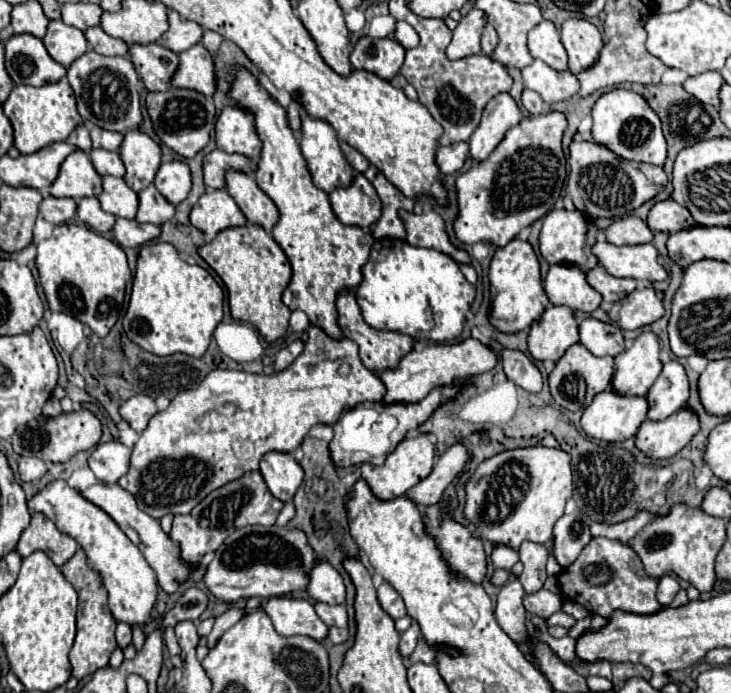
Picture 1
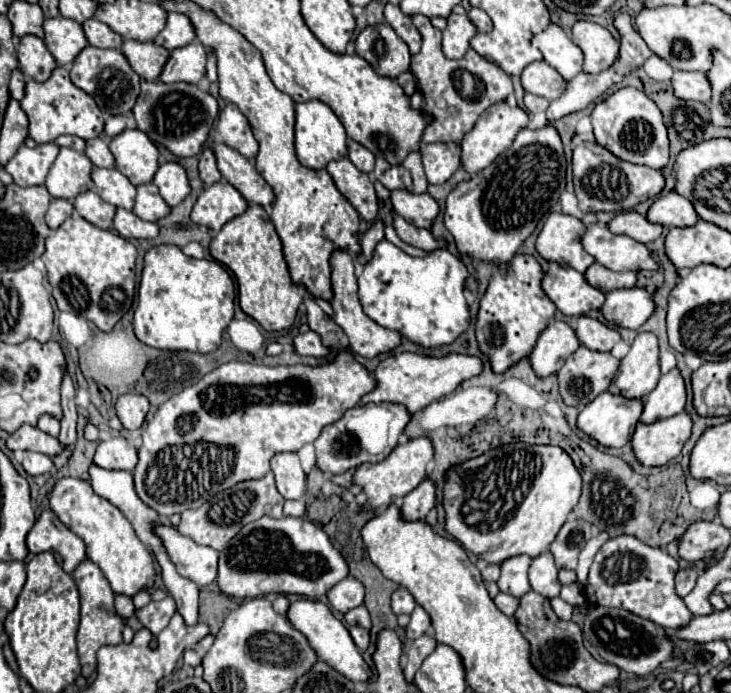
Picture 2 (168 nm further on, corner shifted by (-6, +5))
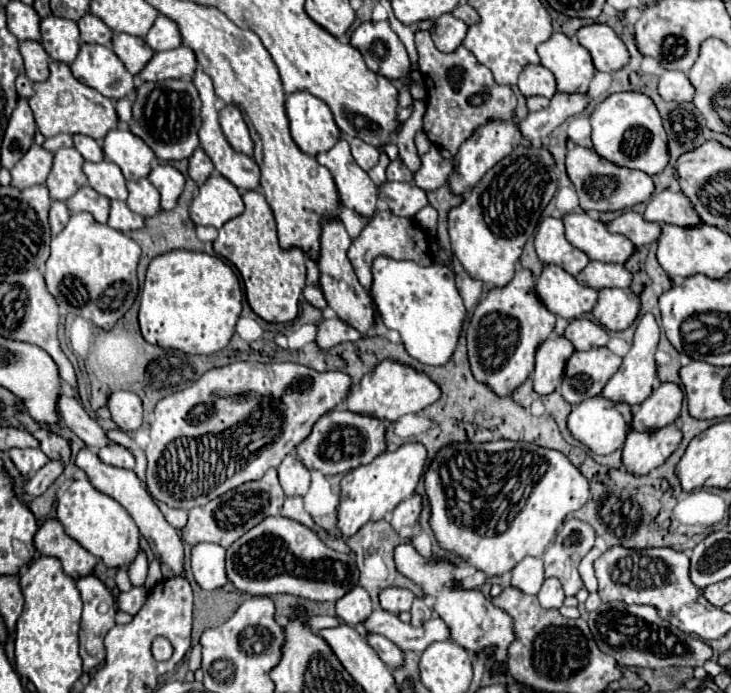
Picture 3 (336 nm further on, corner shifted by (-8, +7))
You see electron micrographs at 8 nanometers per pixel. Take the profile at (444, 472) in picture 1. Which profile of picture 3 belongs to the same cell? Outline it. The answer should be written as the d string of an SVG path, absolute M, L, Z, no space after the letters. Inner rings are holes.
M411 495L409 499L401 501L395 507L393 519L391 519L391 527L395 531L401 531L403 527L411 527L411 525L415 525L419 513L421 513L421 497L419 495Z

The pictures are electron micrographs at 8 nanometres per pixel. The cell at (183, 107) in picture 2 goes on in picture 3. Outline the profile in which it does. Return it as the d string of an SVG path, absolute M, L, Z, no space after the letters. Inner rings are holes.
M165 79L159 83L141 83L137 89L137 99L133 103L129 131L143 139L143 143L153 149L157 159L163 161L189 159L193 151L199 147L197 139L197 131L201 127L199 109L201 101L191 79Z

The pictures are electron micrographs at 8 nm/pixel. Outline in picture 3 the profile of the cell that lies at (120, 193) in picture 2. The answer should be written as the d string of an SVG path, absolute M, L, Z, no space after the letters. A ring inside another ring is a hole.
M99 161L99 163L85 163L83 173L87 175L89 185L109 197L109 199L127 199L127 185L121 169L115 163L109 161Z

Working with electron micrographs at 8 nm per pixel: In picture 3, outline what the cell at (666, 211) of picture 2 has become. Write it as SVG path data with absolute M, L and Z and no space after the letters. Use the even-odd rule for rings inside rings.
M661 191L659 195L651 197L647 209L643 213L645 221L657 223L673 223L679 227L695 227L701 225L699 215L695 213L691 201L681 191Z

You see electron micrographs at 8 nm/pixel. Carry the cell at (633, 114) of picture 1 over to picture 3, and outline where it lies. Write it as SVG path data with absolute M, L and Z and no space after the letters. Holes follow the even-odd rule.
M627 91L607 97L591 113L591 127L593 127L591 139L595 153L619 167L639 169L647 175L657 175L669 163L667 135L661 123L661 115L655 103L643 93Z

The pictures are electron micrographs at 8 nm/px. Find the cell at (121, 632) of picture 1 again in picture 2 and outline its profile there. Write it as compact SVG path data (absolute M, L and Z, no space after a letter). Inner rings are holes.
M117 595L115 597L115 611L123 617L123 619L129 619L135 615L135 607L133 607L133 601L131 597L123 597L123 595Z

